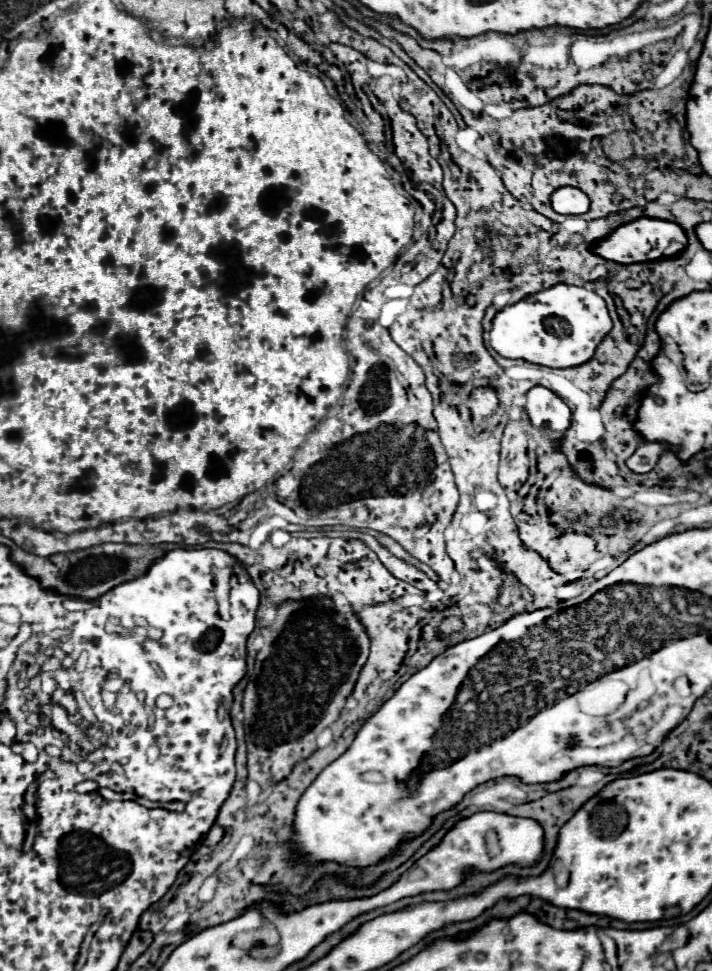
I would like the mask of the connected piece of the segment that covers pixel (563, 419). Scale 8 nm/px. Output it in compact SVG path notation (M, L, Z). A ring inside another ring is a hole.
M534 386L526 394L526 412L534 426L544 426L556 432L564 432L570 426L572 412L552 390Z

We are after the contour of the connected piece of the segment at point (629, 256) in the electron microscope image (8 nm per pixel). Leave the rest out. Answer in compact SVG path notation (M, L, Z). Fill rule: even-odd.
M638 218L638 220L632 220L628 224L622 224L606 238L596 240L590 246L590 250L596 256L610 260L610 262L616 262L616 264L634 264L634 262L650 262L650 260L664 258L668 246L674 242L680 244L680 250L686 246L686 236L678 224L666 222L666 220L656 220L656 218Z

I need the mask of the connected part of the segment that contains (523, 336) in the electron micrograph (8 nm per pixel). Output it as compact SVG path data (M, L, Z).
M556 284L496 312L486 338L504 358L520 358L548 368L572 368L594 356L596 346L610 332L610 328L612 320L608 316L606 302L594 290Z

